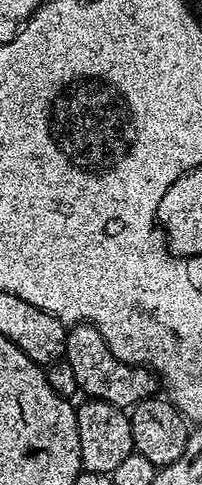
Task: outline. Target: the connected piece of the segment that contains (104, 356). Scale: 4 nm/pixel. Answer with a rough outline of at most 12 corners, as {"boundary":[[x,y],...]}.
{"boundary":[[93,323],[69,326],[64,359],[87,398],[131,409],[157,376],[114,357]]}

